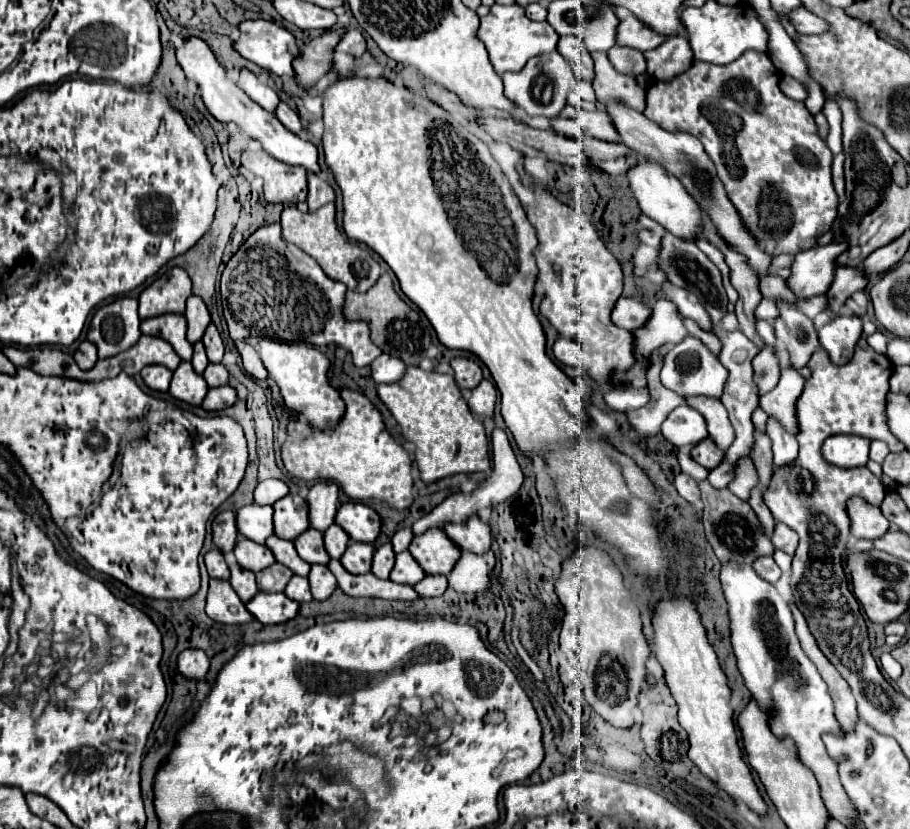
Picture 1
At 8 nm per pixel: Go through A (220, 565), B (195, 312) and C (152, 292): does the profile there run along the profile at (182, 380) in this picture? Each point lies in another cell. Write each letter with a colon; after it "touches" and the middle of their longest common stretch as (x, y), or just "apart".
A: apart
B: apart
C: apart

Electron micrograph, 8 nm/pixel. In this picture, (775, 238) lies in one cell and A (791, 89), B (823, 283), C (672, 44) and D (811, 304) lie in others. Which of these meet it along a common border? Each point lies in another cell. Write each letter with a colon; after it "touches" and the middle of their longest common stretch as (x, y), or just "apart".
A: touches (786, 94)
B: touches (805, 250)
C: touches (674, 76)
D: apart

